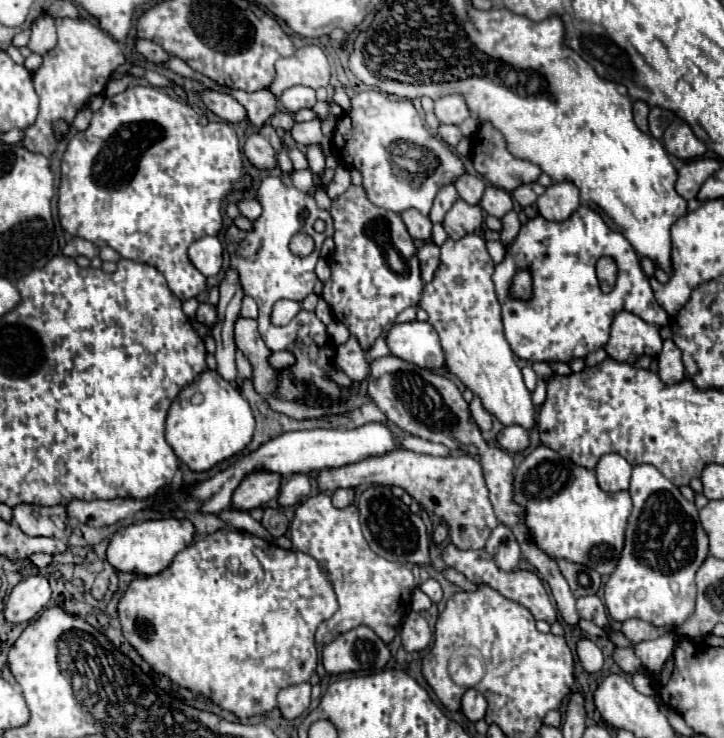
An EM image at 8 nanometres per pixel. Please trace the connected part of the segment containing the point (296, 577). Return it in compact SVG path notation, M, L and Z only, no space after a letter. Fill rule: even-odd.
M217 530L215 534L203 536L201 540L197 540L195 544L191 544L189 548L185 548L183 552L179 552L173 560L173 564L157 574L157 576L147 576L147 578L137 578L129 584L127 592L123 594L123 598L119 600L119 620L121 620L121 628L123 628L123 636L129 640L129 644L139 652L139 656L159 674L167 676L171 682L175 682L181 688L187 688L195 694L205 696L207 700L211 700L211 704L221 706L223 710L233 712L237 718L251 718L251 716L259 716L259 714L267 714L277 706L277 694L283 688L301 684L301 682L309 682L311 674L317 668L317 646L315 646L315 630L319 628L321 622L329 620L335 612L339 610L337 604L337 596L329 578L329 572L309 554L303 552L295 552L295 550L283 550L271 542L265 542L245 530ZM229 556L237 556L241 560L241 570L237 574L231 574L225 570L225 562Z

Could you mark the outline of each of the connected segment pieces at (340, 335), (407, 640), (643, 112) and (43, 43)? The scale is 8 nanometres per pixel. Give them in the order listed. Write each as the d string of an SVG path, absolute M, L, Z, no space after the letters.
M331 322L327 326L327 332L329 332L329 337L334 339L334 344L344 344L349 338L349 330L341 322Z
M409 612L401 624L401 640L407 652L417 652L417 650L425 650L431 642L431 628L427 624L427 620L417 614L417 612Z
M635 102L633 104L633 116L635 116L635 124L641 132L649 132L647 130L647 114L649 114L649 106L647 104L641 104L641 102Z
M41 14L33 24L31 24L31 40L27 48L37 54L45 54L49 48L53 48L57 42L55 34L55 24L49 14Z

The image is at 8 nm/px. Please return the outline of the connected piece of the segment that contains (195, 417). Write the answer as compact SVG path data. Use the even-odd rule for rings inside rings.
M207 370L171 404L165 424L165 438L183 464L187 464L195 472L205 472L215 464L239 454L251 442L253 430L253 412L243 394L239 392L237 384L223 380L213 370ZM195 392L203 396L203 402L199 406L193 406L191 402L191 396Z

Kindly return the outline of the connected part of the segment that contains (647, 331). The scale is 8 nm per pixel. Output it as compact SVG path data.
M617 312L611 322L611 338L603 348L613 360L635 364L641 356L659 354L661 344L657 326L645 324L631 312Z

